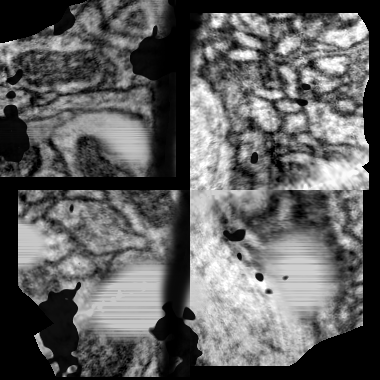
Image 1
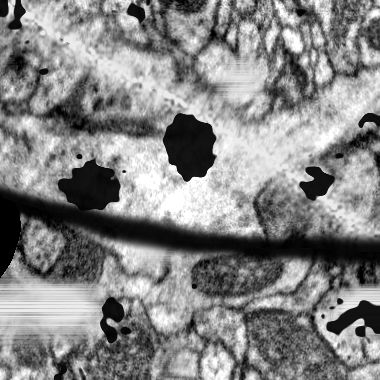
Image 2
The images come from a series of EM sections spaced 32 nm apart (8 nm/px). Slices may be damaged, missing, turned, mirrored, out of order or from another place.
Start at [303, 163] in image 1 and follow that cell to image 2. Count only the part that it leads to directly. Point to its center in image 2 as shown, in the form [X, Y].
[121, 3]

